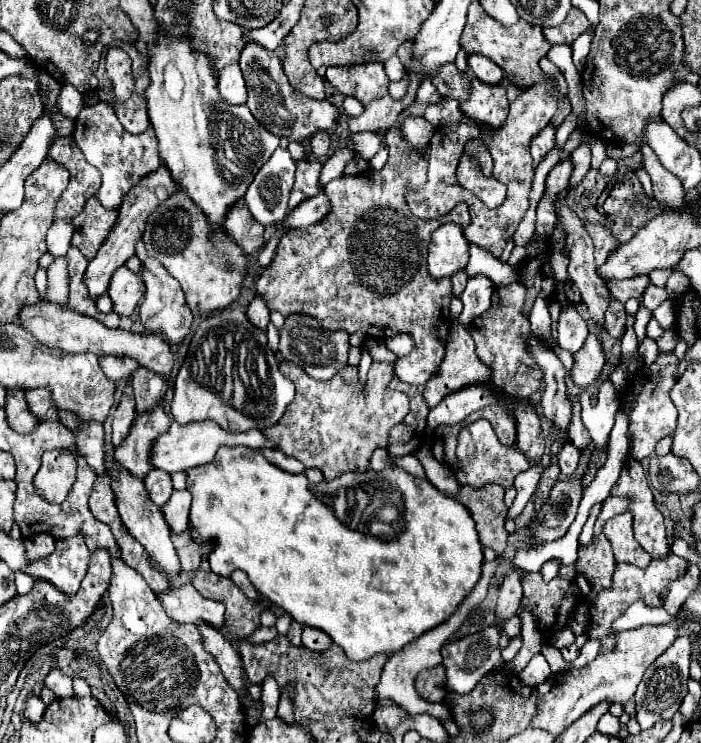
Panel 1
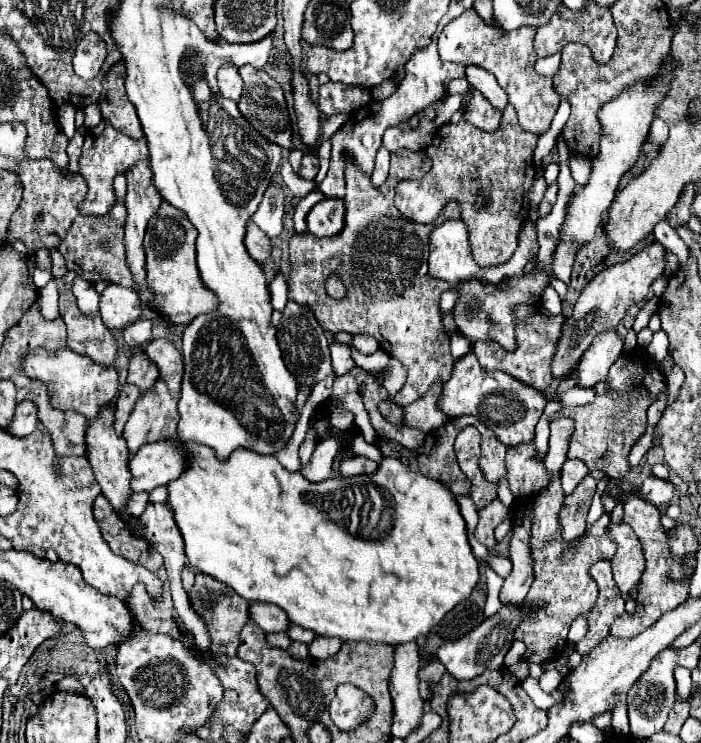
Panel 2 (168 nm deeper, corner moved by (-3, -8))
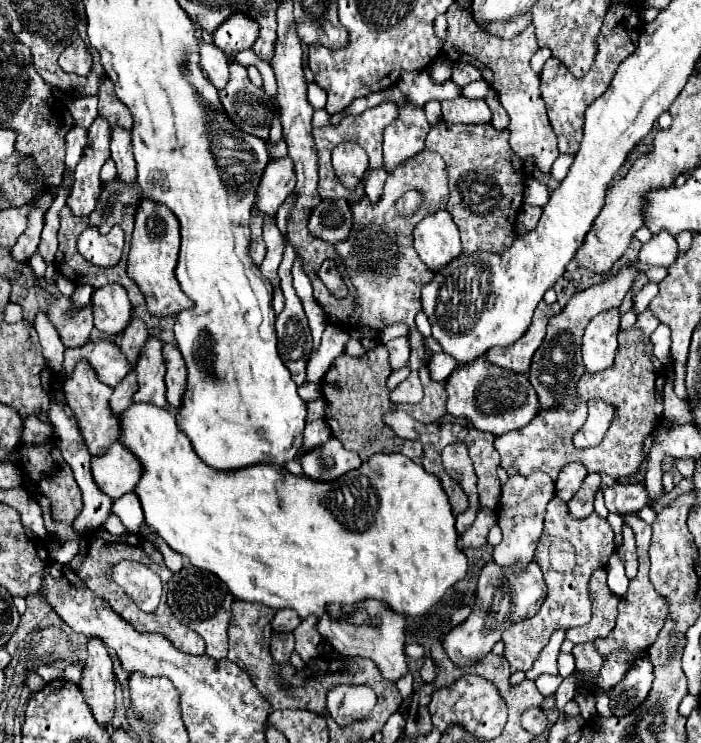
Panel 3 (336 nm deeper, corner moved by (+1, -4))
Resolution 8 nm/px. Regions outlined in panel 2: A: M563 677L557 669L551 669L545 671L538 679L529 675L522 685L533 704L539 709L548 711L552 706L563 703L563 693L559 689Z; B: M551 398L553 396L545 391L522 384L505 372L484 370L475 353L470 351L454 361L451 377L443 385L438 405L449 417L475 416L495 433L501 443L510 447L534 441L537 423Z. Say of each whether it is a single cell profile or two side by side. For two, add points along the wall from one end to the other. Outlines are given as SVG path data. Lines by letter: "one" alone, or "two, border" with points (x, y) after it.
A: two, border (538, 679), (538, 684), (545, 691), (549, 692), (558, 689)
B: one

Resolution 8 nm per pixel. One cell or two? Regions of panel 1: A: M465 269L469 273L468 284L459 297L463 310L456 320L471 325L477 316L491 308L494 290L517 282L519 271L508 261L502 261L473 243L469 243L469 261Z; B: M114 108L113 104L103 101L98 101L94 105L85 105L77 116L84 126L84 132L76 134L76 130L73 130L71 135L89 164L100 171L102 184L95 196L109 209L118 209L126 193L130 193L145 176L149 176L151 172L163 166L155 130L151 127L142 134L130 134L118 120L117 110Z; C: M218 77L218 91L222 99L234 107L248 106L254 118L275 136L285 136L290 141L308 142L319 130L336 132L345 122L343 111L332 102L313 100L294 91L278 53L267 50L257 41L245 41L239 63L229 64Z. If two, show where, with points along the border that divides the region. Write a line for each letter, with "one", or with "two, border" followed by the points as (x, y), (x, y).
A: two, border (469, 274), (482, 272), (497, 287)
B: one
C: two, border (239, 63), (238, 66), (247, 91), (246, 104)

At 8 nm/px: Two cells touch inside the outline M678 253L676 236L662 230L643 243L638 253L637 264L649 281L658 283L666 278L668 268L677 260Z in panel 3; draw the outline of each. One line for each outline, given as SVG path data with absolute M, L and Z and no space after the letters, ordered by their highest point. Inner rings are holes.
M662 230L657 235L652 235L649 241L643 243L638 255L638 263L668 269L679 253L677 239L670 232Z
M640 263L639 267L642 269L642 272L647 275L648 280L655 283L661 282L661 280L666 278L668 274L668 269L665 269L663 267L643 265L643 263Z

